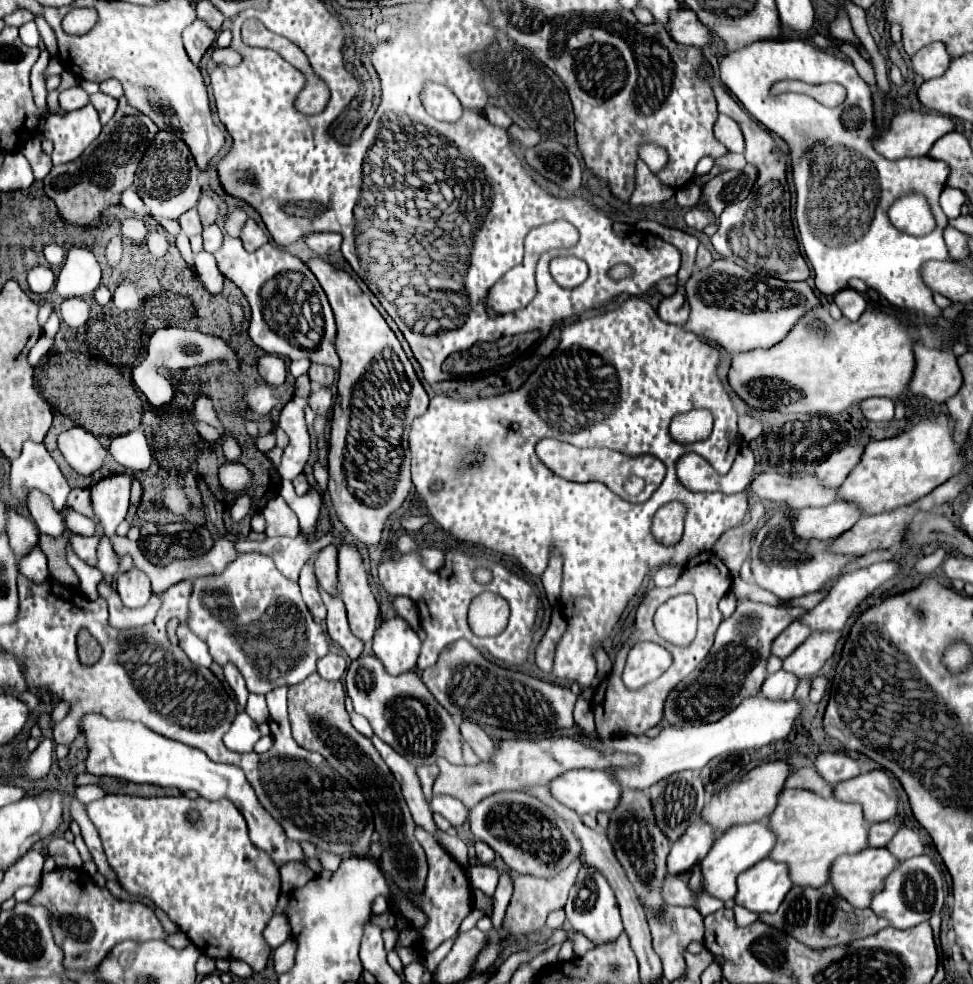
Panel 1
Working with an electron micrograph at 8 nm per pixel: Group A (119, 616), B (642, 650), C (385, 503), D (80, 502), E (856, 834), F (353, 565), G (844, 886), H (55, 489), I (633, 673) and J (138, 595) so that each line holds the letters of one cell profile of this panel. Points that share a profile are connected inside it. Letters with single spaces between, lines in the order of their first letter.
A
B I
C
D
E
F
G
H
J

